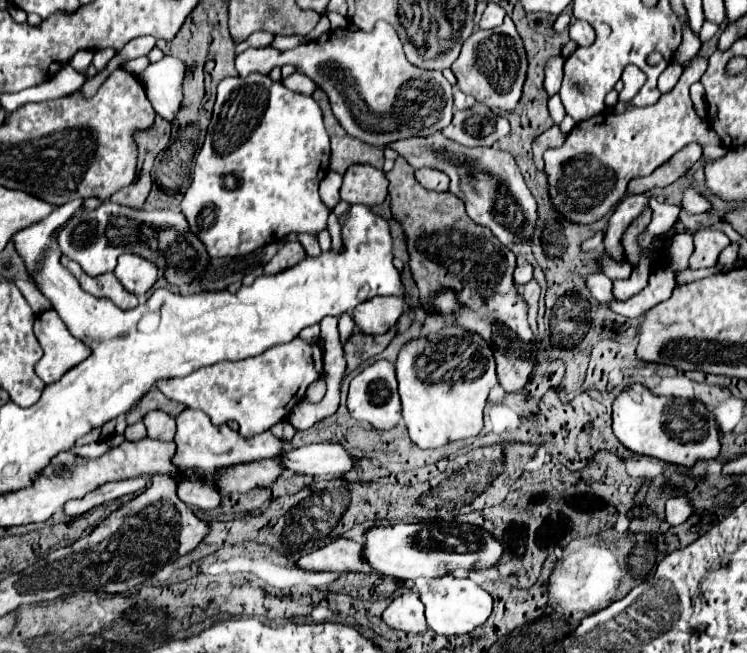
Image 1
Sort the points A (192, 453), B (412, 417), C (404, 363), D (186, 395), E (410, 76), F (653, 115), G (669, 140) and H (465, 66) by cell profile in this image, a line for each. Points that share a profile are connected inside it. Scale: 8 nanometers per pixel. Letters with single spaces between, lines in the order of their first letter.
A
B C
D
E
F G
H

